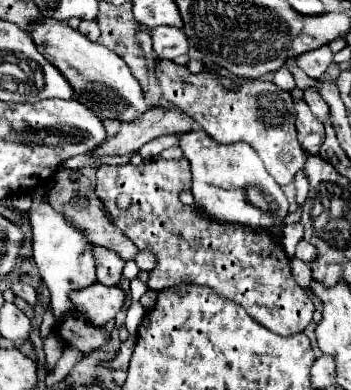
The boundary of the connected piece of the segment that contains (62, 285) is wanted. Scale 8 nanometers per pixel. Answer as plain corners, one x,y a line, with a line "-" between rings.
39,186
39,190
31,190
31,210
27,220
31,222
31,246
33,246
33,260
39,268
39,274
43,282
47,284
51,292
51,308
55,314
55,320
59,322
63,316
67,316
73,310
73,304
69,300
71,290
87,288
95,282
95,258
93,258
93,244
87,242
87,236
69,222
63,214
55,212
45,202
45,188

